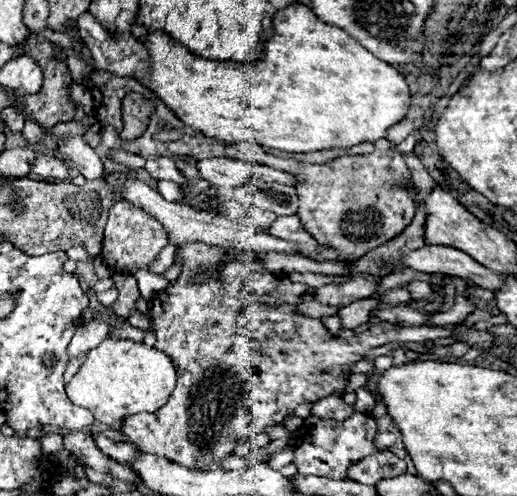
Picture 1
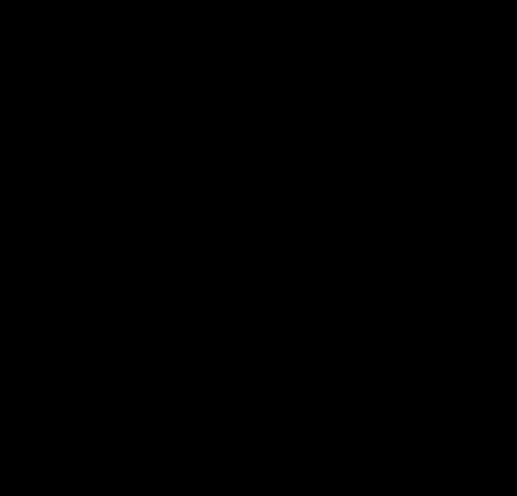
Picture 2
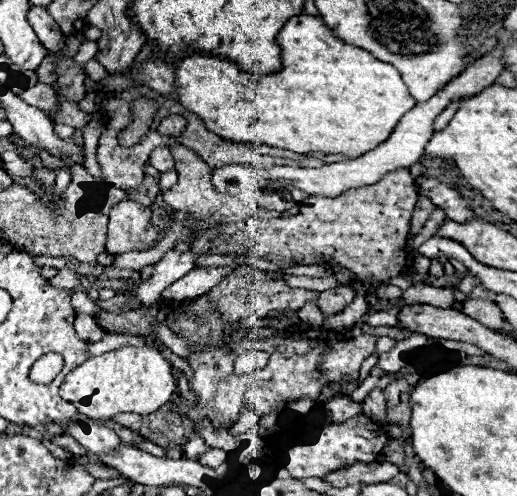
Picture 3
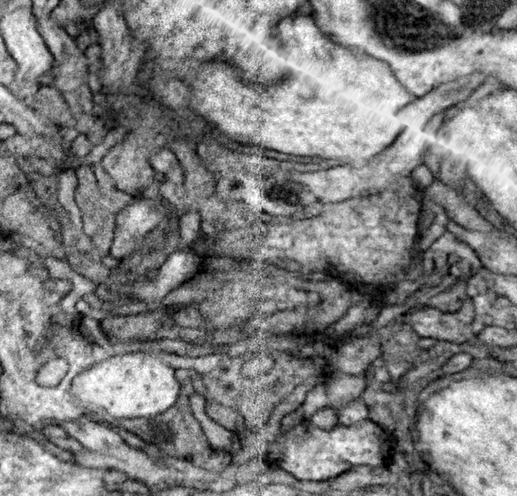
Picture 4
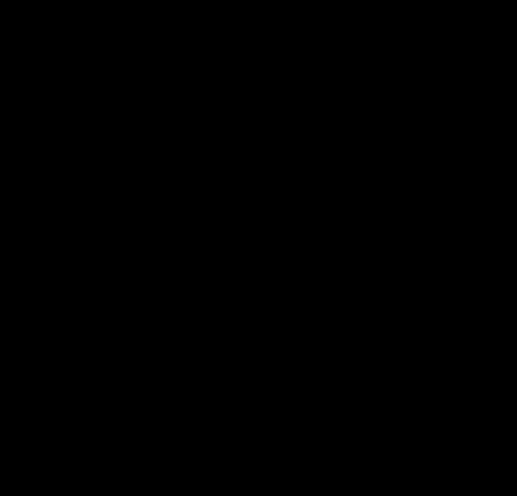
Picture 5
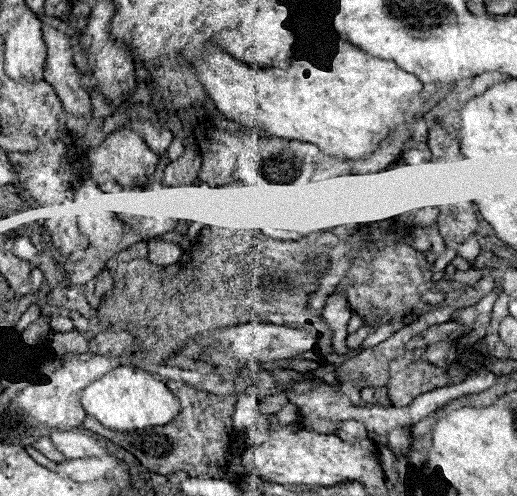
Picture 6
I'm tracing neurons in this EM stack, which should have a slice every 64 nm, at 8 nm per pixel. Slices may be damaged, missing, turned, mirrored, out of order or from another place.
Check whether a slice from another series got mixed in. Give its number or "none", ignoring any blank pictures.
none

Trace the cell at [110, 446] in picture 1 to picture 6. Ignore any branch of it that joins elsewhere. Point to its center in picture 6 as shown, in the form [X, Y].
[71, 445]

